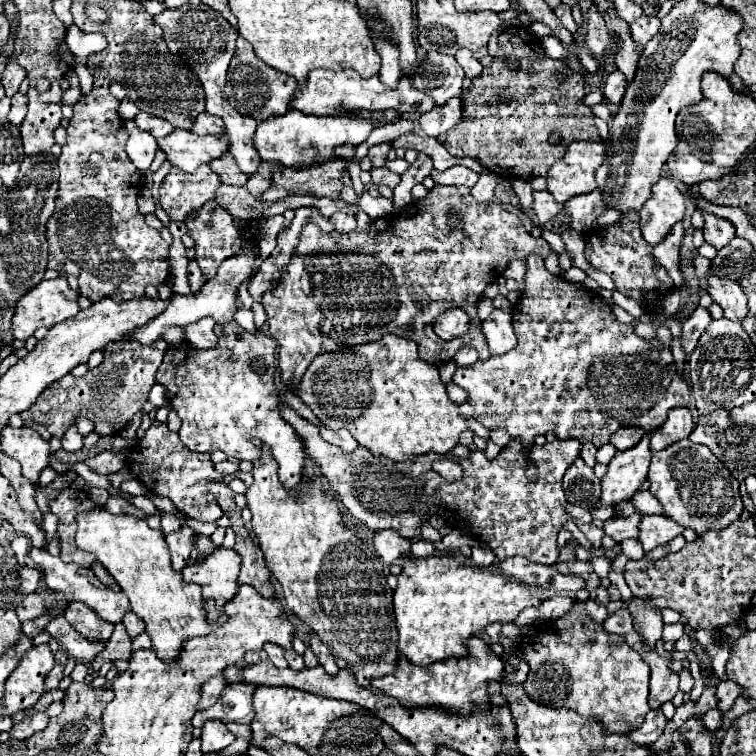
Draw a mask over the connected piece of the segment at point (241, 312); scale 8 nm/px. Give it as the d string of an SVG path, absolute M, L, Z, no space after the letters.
M238 304L238 310L236 310L238 314L236 314L236 320L234 322L238 322L242 328L248 328L248 332L258 332L258 328L256 328L256 324L254 324L254 318L252 318L252 310L244 310L244 308L240 308L240 304Z

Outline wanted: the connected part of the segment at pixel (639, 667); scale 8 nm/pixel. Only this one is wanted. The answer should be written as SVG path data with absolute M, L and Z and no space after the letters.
M576 602L566 616L558 618L550 626L540 628L540 636L520 638L518 642L505 639L501 644L507 653L515 653L515 648L522 650L524 660L530 666L524 690L532 700L536 700L542 706L568 708L578 712L582 718L596 718L598 722L602 722L606 732L620 734L620 736L628 736L632 730L636 730L636 726L644 722L644 714L650 710L648 708L650 668L642 660L642 656L624 642L624 638L616 634L608 634L602 628L594 630L594 622L586 614L582 602Z

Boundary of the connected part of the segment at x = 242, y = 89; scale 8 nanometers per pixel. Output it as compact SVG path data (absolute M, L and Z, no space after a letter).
M238 38L236 54L230 62L228 74L232 78L226 82L226 88L228 88L228 90L224 90L226 98L230 98L232 102L240 102L240 104L248 106L250 116L256 118L256 122L262 122L262 120L268 120L268 118L274 118L274 116L288 112L288 100L292 98L292 94L296 90L296 80L292 76L280 74L278 70L272 70L270 66L260 62L248 40Z

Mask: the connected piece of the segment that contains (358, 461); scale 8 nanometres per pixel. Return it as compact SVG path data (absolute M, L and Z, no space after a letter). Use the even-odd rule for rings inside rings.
M280 402L280 414L304 440L306 452L320 466L320 472L328 480L332 492L338 494L348 512L368 528L390 528L400 534L408 534L408 538L414 538L420 536L420 520L424 514L444 516L452 528L474 534L498 556L522 556L548 566L556 562L556 536L564 522L570 520L564 508L568 500L562 490L562 476L580 456L580 440L568 438L546 442L540 448L532 446L527 454L521 442L510 440L510 444L494 460L488 460L482 450L476 450L470 452L470 458L458 460L464 470L462 480L448 482L444 476L430 468L430 452L404 462L374 456L362 446L350 454L344 454L326 444L318 432L318 426L298 416L284 402ZM527 461L536 462L538 466L536 482L528 482L524 476Z

